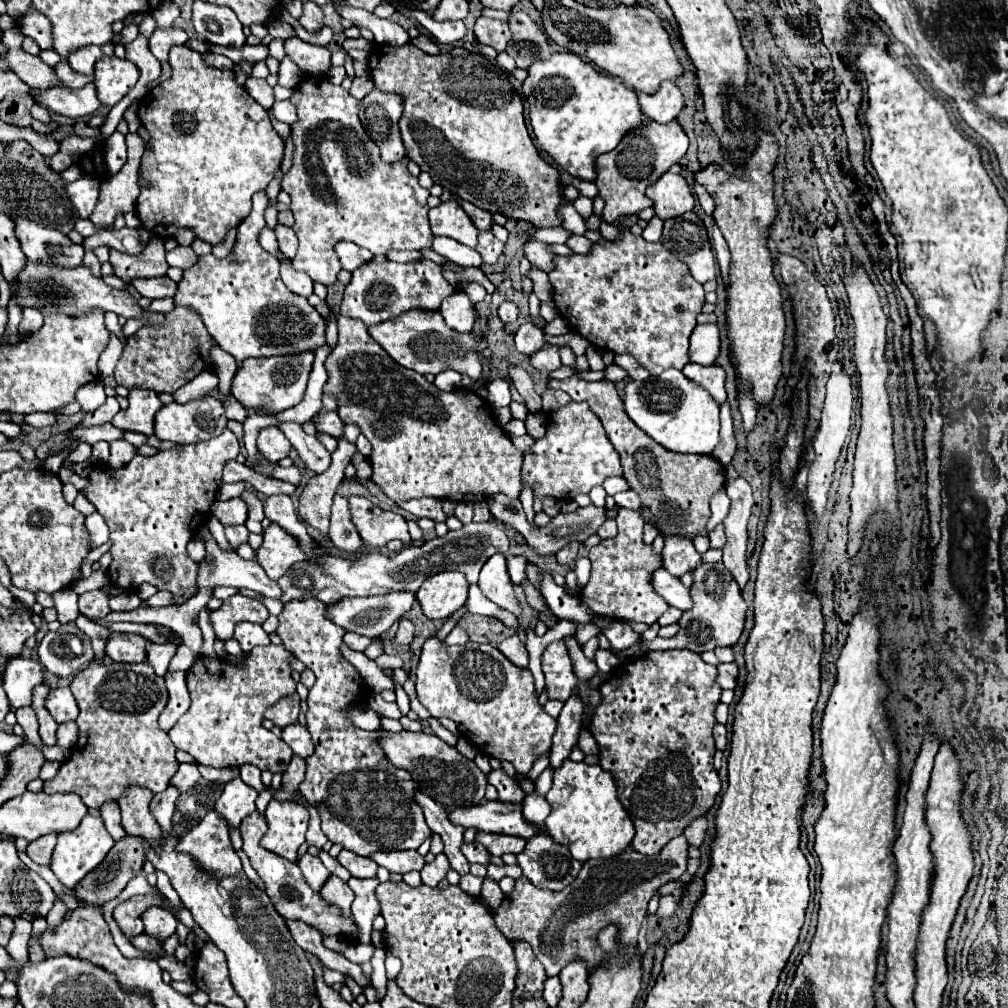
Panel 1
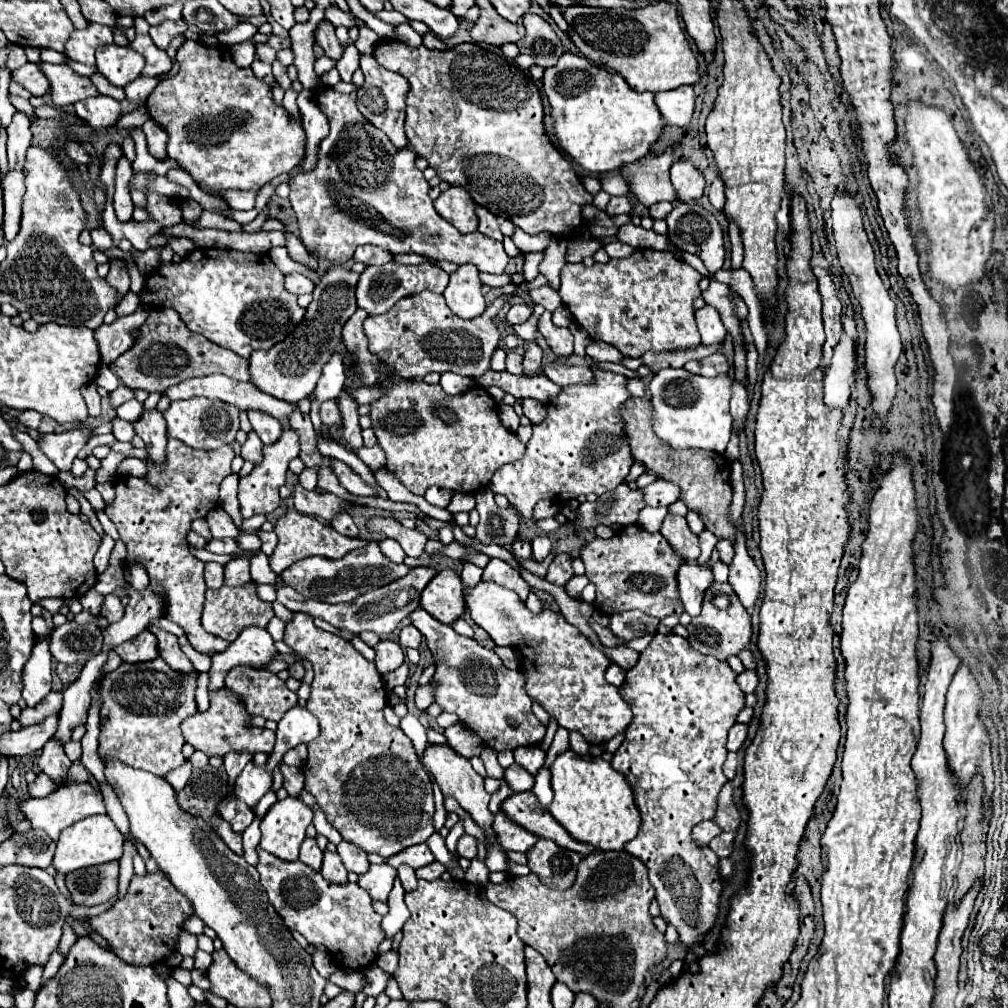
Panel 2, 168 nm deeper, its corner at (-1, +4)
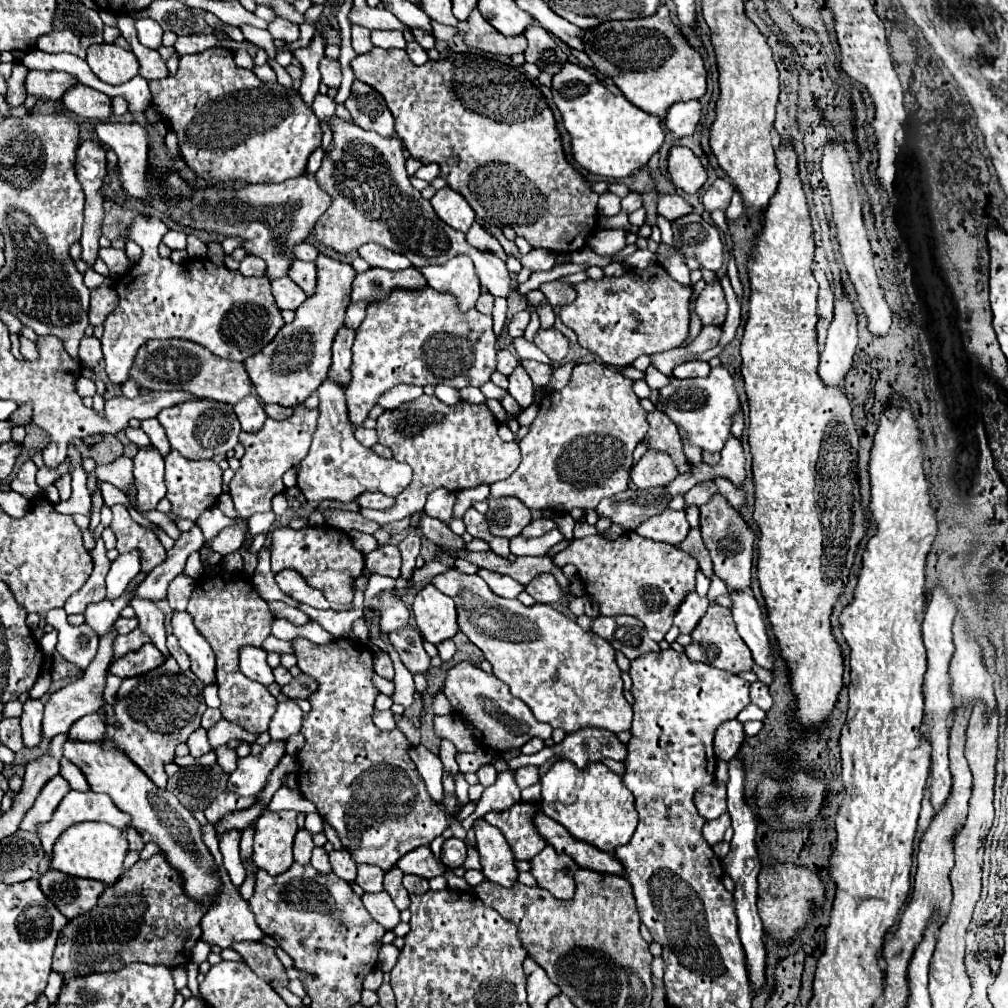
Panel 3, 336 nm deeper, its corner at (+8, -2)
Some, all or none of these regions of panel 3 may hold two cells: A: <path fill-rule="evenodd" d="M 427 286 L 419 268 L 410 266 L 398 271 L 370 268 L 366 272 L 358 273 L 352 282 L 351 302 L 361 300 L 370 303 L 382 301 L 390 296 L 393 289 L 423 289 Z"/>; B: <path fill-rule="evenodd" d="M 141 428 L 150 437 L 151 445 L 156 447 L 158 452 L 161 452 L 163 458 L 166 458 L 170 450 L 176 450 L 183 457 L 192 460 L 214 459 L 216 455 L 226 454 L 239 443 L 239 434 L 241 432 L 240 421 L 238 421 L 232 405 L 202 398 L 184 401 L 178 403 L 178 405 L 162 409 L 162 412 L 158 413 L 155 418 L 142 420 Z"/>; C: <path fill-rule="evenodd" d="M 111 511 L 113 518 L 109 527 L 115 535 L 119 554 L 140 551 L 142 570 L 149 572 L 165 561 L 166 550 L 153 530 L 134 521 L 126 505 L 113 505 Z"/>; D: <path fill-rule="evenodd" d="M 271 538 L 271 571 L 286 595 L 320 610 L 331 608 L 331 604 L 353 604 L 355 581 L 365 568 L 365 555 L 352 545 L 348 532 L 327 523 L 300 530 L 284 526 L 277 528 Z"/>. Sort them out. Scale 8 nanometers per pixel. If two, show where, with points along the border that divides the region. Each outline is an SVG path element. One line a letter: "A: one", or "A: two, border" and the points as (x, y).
A: one
B: two, border (154, 418), (162, 427), (171, 449)
C: one
D: two, border (275, 573), (286, 568), (293, 568), (310, 586), (317, 588), (330, 604)

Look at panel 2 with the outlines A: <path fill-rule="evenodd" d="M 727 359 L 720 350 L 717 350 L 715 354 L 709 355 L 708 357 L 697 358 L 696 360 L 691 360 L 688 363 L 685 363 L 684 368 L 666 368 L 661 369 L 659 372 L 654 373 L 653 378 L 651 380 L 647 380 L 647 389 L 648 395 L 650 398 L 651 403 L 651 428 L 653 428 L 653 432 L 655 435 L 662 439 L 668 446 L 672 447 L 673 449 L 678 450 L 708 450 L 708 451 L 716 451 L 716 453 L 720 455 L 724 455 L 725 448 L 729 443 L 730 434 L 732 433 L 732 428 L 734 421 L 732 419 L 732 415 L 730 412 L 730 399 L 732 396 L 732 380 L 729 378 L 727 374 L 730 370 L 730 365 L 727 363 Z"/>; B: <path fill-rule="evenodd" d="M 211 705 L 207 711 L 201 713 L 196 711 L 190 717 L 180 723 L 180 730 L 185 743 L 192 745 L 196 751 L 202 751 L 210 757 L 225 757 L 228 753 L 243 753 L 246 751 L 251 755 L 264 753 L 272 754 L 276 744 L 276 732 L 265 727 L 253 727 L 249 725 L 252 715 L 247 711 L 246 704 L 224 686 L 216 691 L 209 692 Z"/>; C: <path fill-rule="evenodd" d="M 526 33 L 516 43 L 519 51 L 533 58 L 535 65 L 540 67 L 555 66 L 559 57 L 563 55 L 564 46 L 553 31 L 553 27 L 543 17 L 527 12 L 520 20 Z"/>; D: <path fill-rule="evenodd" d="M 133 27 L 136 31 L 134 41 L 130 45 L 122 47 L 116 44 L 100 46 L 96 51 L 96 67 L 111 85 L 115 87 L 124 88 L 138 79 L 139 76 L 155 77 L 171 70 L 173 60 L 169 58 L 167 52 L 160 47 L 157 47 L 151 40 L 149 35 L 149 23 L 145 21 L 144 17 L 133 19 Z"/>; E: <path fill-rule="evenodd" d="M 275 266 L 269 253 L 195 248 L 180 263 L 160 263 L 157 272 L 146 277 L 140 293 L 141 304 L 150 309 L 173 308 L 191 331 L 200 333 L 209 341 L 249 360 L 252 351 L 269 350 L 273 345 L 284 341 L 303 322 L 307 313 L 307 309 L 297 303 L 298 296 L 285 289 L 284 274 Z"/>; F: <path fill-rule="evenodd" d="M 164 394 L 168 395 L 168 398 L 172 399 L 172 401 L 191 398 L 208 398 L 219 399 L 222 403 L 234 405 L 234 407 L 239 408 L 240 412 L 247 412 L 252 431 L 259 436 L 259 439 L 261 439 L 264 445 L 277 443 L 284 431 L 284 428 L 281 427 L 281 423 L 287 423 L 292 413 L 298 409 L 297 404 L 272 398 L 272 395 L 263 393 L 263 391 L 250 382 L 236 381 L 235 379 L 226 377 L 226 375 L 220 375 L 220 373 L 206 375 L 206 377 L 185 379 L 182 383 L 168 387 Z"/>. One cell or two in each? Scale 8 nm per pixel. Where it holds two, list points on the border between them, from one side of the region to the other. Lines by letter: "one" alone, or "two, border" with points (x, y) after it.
A: two, border (683, 368), (709, 377), (714, 377), (721, 373), (726, 374)
B: one
C: one
D: two, border (129, 46), (144, 58), (142, 75)
E: one
F: two, border (247, 412), (250, 409), (261, 410), (274, 416), (281, 422)

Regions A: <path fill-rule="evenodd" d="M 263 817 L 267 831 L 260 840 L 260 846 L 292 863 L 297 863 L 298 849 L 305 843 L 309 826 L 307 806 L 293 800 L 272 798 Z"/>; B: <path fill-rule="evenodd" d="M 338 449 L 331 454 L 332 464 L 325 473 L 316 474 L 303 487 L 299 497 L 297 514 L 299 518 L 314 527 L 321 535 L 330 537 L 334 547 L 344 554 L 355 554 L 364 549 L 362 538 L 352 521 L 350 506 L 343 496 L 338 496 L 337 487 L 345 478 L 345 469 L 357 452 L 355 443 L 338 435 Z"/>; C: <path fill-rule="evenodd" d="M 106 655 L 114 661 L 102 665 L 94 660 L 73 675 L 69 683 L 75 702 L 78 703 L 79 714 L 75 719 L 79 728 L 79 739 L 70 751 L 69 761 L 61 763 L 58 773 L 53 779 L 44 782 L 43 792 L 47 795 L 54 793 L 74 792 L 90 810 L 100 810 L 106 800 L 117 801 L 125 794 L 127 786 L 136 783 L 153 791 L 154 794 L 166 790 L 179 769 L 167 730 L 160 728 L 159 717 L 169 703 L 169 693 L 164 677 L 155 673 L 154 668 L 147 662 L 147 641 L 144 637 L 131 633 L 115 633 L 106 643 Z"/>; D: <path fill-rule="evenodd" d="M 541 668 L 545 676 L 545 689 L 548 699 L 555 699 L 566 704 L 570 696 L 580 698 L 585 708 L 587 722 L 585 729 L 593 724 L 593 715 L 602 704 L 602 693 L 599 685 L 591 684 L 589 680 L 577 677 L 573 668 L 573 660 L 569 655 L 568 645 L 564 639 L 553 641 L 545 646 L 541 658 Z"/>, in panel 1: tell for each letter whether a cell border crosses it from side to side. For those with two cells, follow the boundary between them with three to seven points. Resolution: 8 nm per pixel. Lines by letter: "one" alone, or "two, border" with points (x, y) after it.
A: one
B: two, border (336, 495), (332, 499), (330, 507), (327, 536)
C: two, border (146, 661), (132, 663), (114, 662)
D: one

